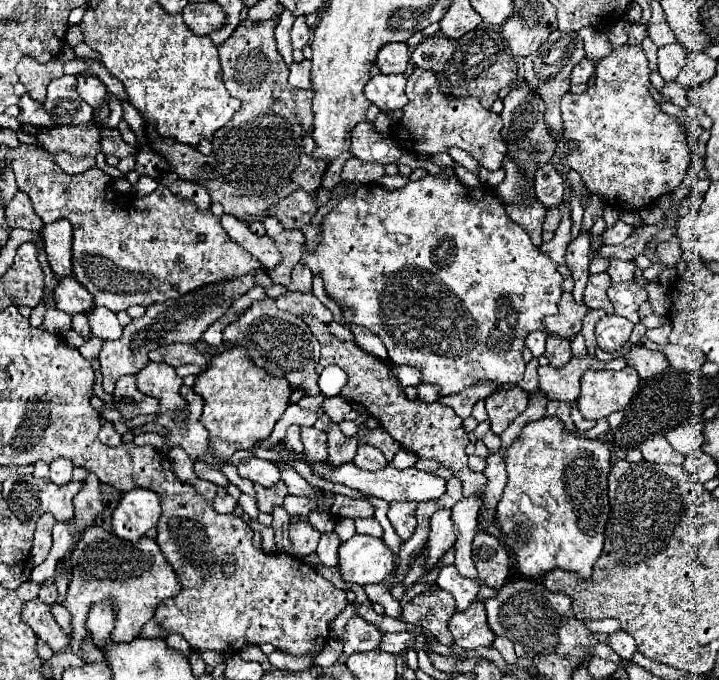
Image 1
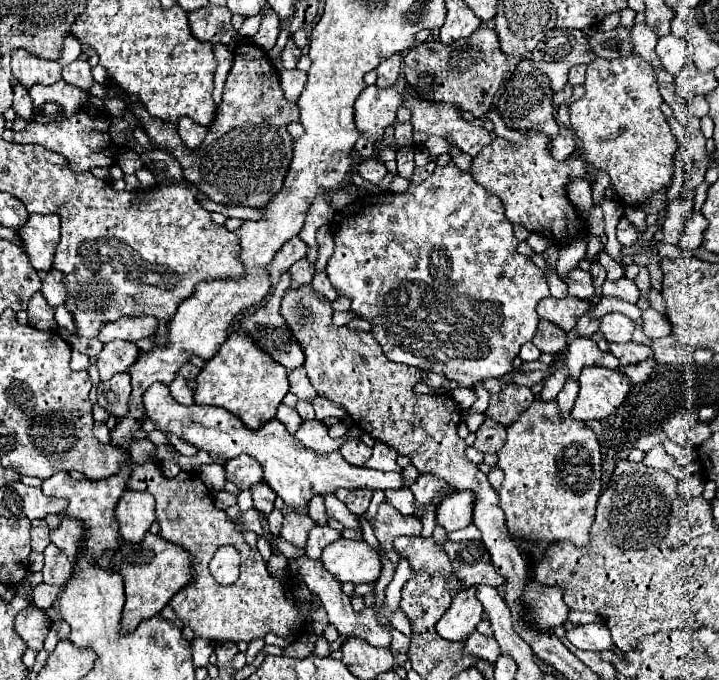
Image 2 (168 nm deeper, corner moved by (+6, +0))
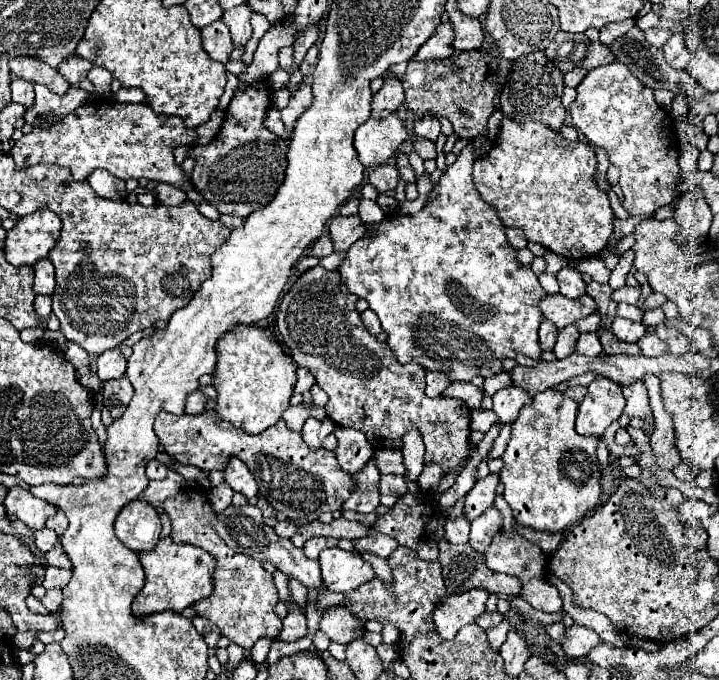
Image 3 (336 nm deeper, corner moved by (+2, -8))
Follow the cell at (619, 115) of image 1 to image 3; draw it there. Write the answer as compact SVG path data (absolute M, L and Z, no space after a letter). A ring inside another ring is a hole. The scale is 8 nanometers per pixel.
M612 62L590 70L576 88L576 92L578 96L568 108L572 116L572 126L588 140L588 144L604 148L610 164L620 168L620 188L624 192L622 206L634 216L650 214L656 212L660 206L670 204L676 196L676 186L680 184L678 140L670 122L670 114L664 108L660 108L654 100L654 90L644 86L634 74L630 74L630 70L624 64Z

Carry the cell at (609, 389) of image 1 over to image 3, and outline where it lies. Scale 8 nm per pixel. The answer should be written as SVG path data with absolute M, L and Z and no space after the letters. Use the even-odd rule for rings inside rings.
M598 376L588 386L588 394L580 402L576 432L584 436L602 436L604 430L620 418L624 406L626 398L622 394L622 388L616 382Z

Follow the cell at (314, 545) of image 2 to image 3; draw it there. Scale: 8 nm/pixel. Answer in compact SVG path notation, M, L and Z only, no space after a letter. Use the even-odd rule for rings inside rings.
M310 538L306 544L304 544L304 554L312 560L318 558L318 554L324 550L324 548L330 548L330 546L336 546L338 540L336 538Z

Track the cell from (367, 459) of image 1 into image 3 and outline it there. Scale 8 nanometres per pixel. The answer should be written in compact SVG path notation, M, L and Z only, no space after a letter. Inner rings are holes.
M338 428L334 430L334 434L338 436L336 456L342 470L348 474L356 474L372 458L374 448L368 444L366 436L354 428Z

